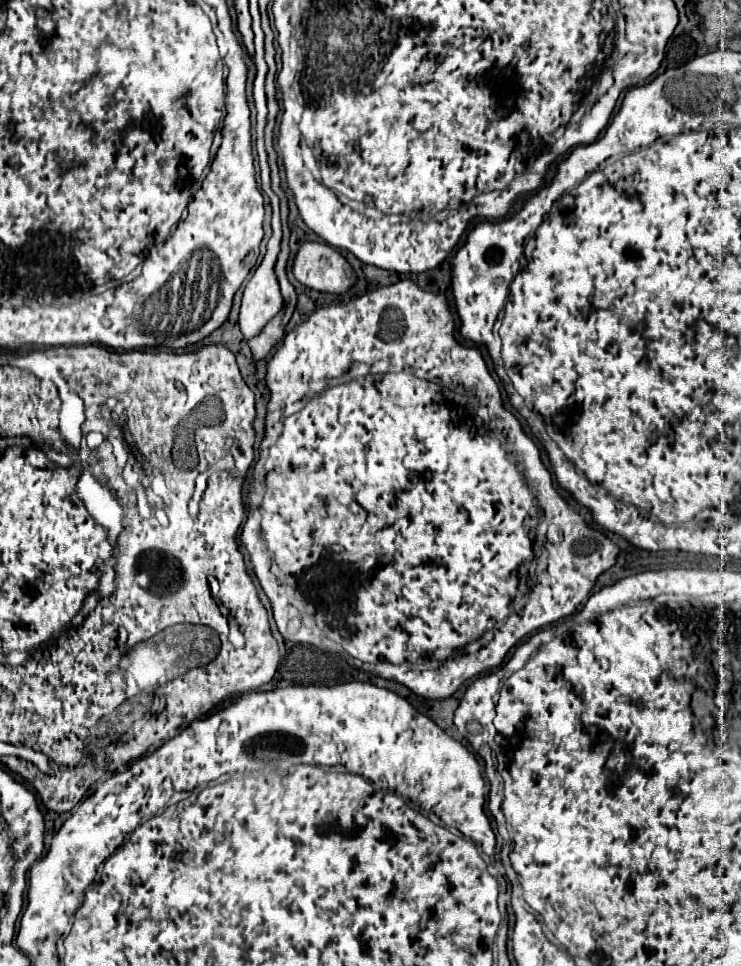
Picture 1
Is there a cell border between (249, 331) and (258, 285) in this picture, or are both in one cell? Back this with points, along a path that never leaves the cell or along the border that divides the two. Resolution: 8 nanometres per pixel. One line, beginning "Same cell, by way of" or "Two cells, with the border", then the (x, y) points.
Same cell, by way of (254, 308)

